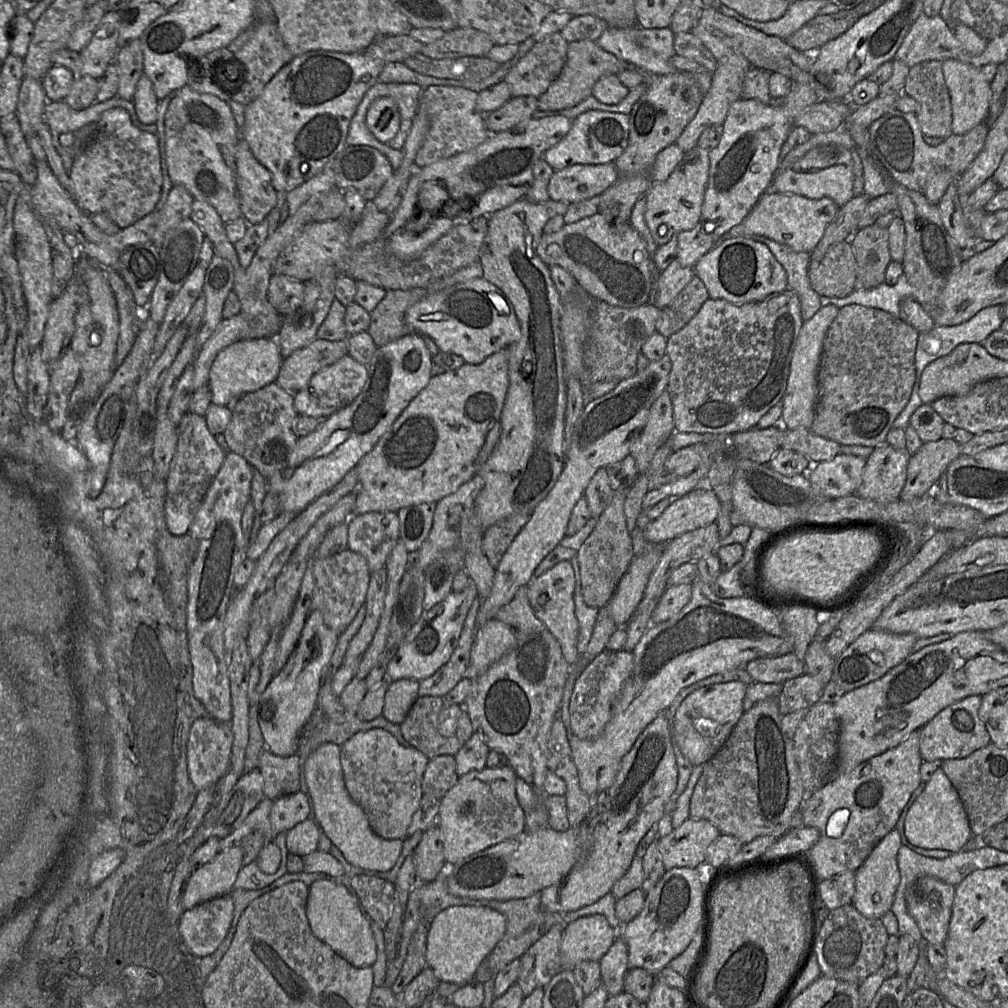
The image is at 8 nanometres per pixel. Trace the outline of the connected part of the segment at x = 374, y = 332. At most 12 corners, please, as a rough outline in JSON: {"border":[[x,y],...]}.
{"border":[[425,288],[386,291],[367,329],[377,347],[412,332],[405,313]]}

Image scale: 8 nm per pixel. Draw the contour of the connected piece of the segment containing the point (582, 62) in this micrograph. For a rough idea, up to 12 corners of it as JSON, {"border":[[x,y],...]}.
{"border":[[595,41],[568,43],[538,110],[574,107],[608,74],[633,68]]}

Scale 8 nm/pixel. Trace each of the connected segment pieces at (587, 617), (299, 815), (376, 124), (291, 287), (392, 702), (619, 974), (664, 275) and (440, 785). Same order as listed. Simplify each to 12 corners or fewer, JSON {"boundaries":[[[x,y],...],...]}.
{"boundaries":[[[577,555],[570,562],[575,575],[577,650],[584,654],[600,609],[588,606],[581,589]],[[298,791],[278,797],[270,811],[275,834],[309,818],[307,796]],[[391,97],[377,98],[368,108],[367,127],[388,143],[400,122]],[[272,274],[268,301],[282,317],[298,308],[302,281]],[[419,681],[388,683],[382,715],[400,725],[418,696]],[[617,934],[599,961],[609,996],[624,991],[628,947]],[[675,258],[660,274],[654,306],[669,305],[694,275]],[[454,755],[429,759],[423,793],[442,798],[458,781]]]}

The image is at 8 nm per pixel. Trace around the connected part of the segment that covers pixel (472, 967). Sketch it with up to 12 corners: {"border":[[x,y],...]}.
{"border":[[453,906],[429,927],[427,965],[468,985],[506,930],[490,907]]}

